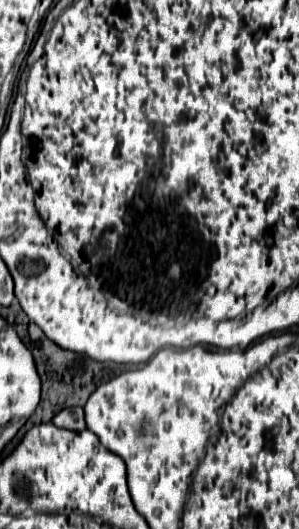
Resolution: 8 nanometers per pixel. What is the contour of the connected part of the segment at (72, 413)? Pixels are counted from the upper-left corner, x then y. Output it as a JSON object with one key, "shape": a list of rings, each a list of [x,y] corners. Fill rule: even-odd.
{"shape":[[[64,408],[62,412],[58,412],[52,420],[54,426],[58,428],[66,428],[66,430],[84,430],[86,422],[84,422],[84,410],[82,408]]]}

